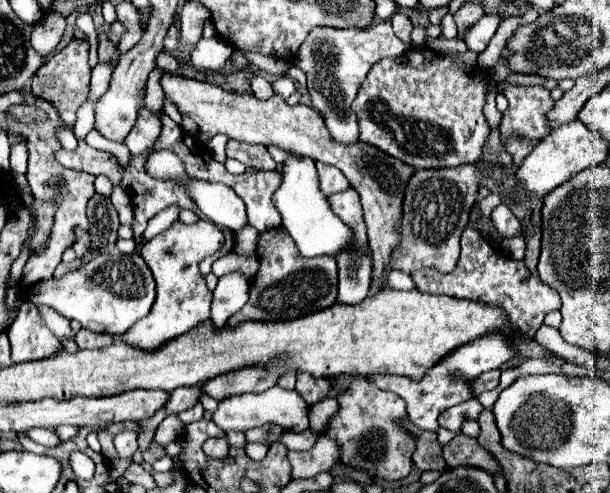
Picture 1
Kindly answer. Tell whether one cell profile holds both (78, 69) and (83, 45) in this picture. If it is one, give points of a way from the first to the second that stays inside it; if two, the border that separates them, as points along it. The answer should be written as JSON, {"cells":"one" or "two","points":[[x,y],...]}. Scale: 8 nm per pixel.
{"cells":"one","points":[[83,57]]}

